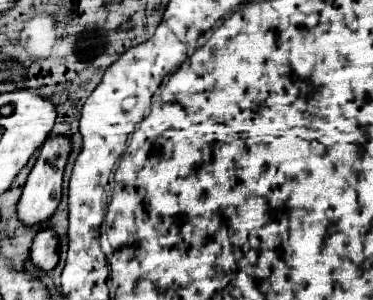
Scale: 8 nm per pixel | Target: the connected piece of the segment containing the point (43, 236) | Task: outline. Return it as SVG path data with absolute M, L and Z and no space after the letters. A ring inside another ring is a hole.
M39 230L33 246L31 246L31 260L35 262L37 268L49 272L57 266L59 262L59 236L53 230Z

